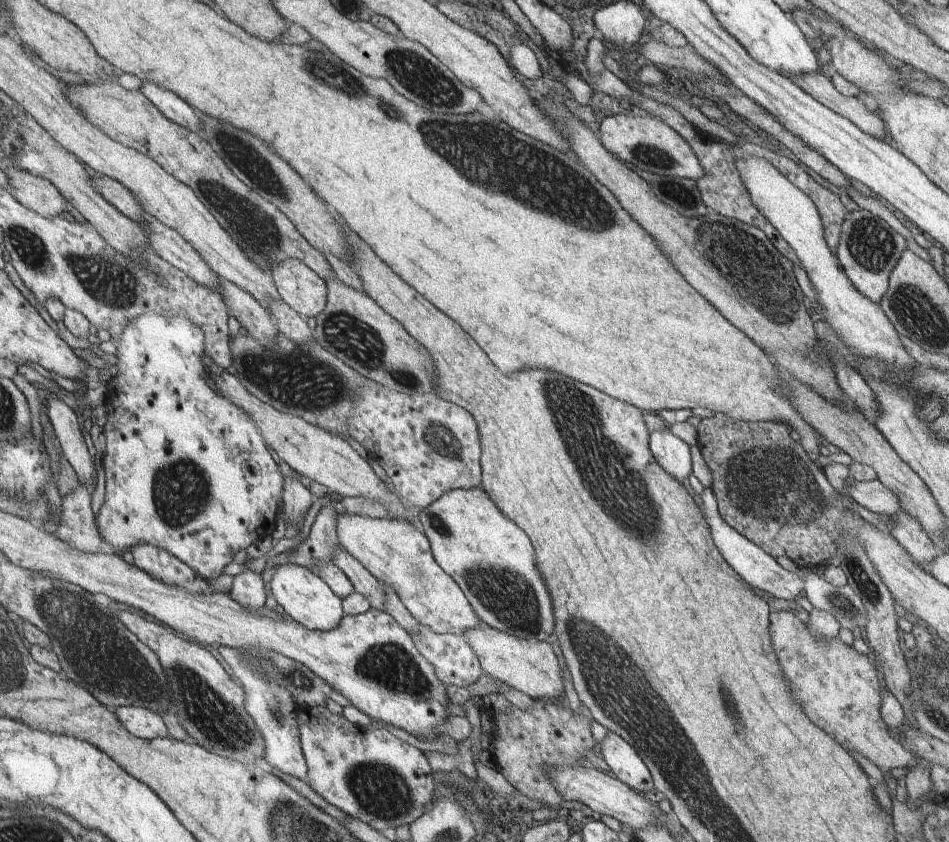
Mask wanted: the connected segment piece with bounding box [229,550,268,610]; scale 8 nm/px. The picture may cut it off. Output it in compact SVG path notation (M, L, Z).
M248 550L248 552L250 556L242 564L244 570L242 573L234 576L229 596L233 597L233 600L240 605L245 605L246 608L260 610L260 608L264 608L265 603L268 601L266 588L262 573L256 572L252 567L251 569L248 567L248 563L252 562L253 558L257 556L252 550Z

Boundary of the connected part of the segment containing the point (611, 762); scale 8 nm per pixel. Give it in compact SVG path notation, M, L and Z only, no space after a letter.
M608 731L606 738L599 744L598 755L623 784L638 794L655 796L653 774L646 768L640 754L628 741L618 734Z

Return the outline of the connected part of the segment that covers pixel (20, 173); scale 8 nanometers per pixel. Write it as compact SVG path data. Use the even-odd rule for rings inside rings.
M8 168L5 173L8 176L8 190L26 209L54 219L68 212L68 200L52 181L16 168Z

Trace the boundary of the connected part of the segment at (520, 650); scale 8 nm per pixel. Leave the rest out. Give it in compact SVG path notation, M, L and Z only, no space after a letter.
M483 622L480 627L466 632L462 638L476 652L485 675L523 692L536 702L544 698L552 700L552 697L566 696L562 668L548 641L518 639Z

